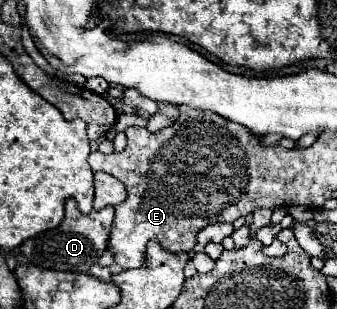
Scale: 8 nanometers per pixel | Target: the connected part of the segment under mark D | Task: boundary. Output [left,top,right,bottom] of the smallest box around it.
[22,198,114,272]

